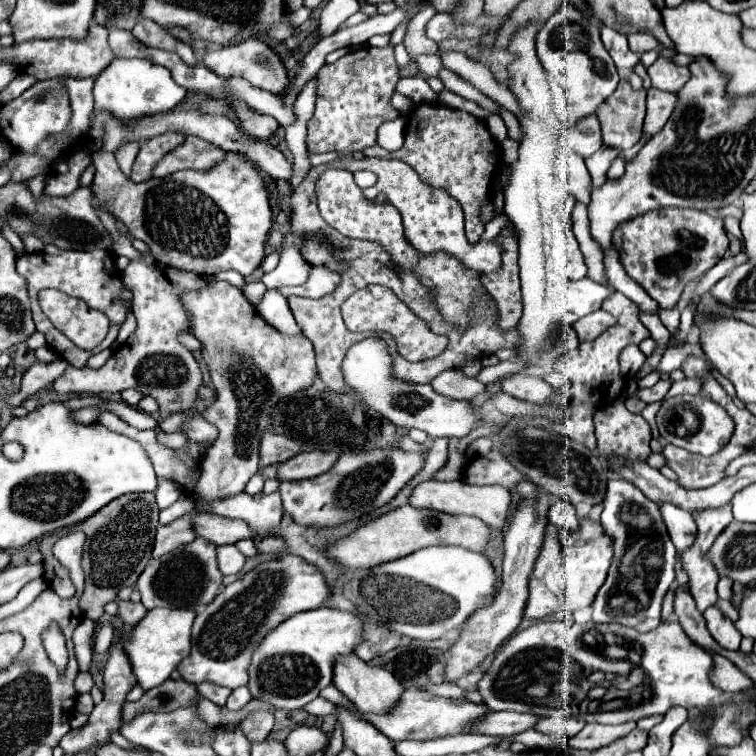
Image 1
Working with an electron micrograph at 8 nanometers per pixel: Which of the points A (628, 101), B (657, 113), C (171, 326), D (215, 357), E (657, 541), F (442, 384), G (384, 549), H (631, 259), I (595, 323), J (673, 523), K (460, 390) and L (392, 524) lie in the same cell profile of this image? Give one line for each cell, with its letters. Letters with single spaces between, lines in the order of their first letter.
A
B
C
D
E
F K
G L
H
I
J

